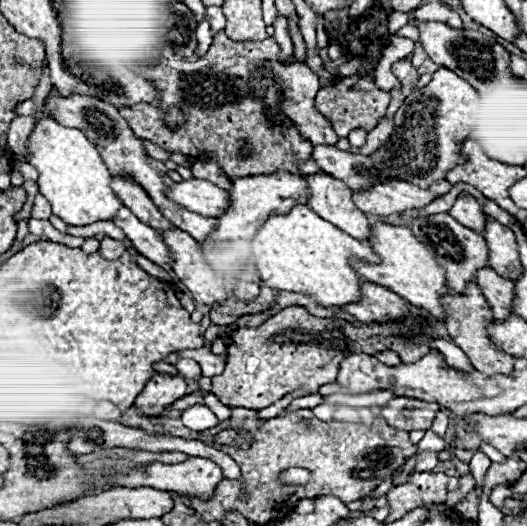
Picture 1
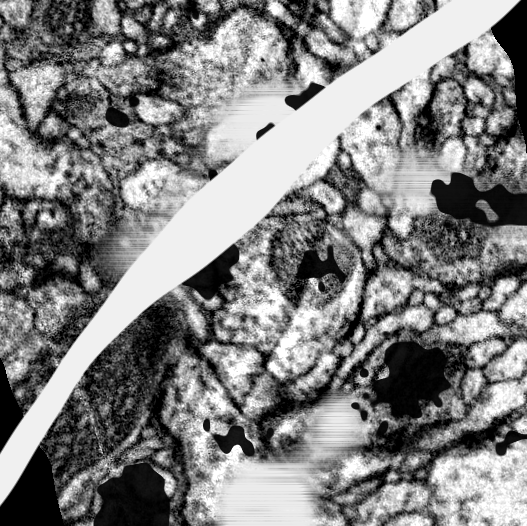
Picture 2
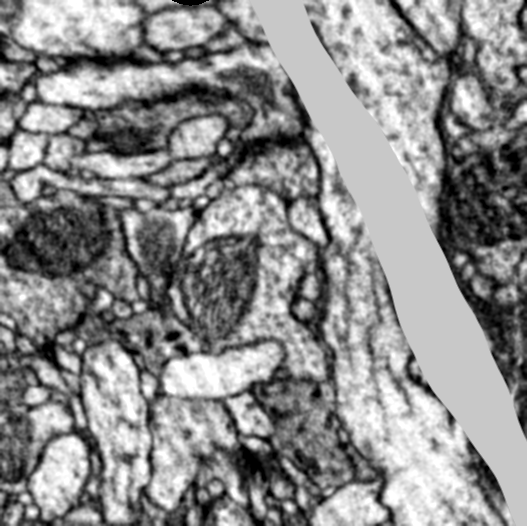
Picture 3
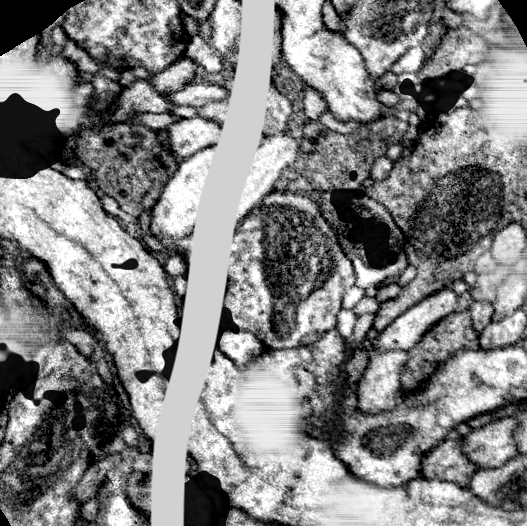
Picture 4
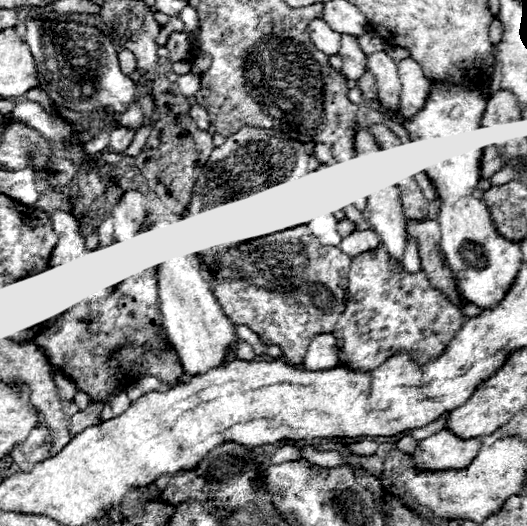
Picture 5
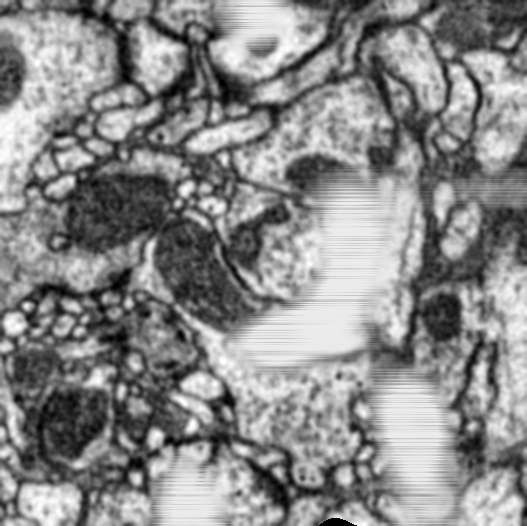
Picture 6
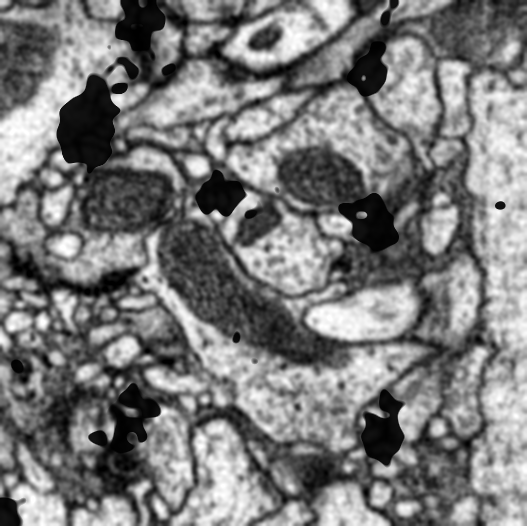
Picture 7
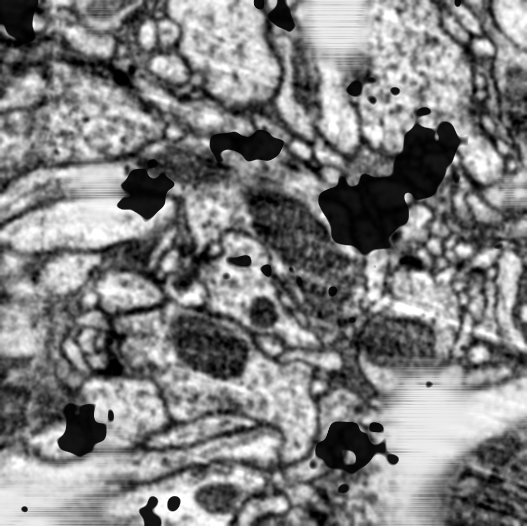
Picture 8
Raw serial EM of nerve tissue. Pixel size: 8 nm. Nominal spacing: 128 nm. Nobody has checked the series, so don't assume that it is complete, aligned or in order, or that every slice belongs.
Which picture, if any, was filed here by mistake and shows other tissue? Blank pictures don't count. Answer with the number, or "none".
1

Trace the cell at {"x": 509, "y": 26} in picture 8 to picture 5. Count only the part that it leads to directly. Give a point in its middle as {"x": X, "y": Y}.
{"x": 10, "y": 70}

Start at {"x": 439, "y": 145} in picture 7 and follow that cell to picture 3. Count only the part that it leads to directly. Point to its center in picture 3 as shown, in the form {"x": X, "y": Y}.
{"x": 453, "y": 126}

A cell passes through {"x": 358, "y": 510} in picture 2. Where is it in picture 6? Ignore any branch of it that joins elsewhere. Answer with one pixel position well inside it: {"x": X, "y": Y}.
{"x": 130, "y": 5}

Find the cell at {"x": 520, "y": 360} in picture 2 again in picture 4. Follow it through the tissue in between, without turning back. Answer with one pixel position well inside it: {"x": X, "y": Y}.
{"x": 508, "y": 330}

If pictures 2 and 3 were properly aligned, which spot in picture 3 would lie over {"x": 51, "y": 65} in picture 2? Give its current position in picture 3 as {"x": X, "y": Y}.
{"x": 354, "y": 516}

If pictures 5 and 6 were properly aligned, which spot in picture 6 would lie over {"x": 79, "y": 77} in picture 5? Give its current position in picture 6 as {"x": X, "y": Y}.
{"x": 77, "y": 426}

